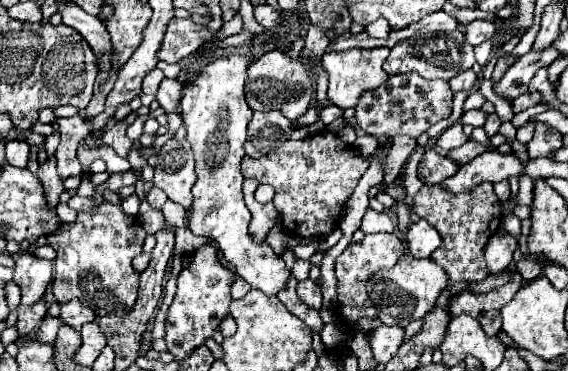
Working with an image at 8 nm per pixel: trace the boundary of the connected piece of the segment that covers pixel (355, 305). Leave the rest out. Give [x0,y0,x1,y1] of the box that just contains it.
[336,232,404,330]

